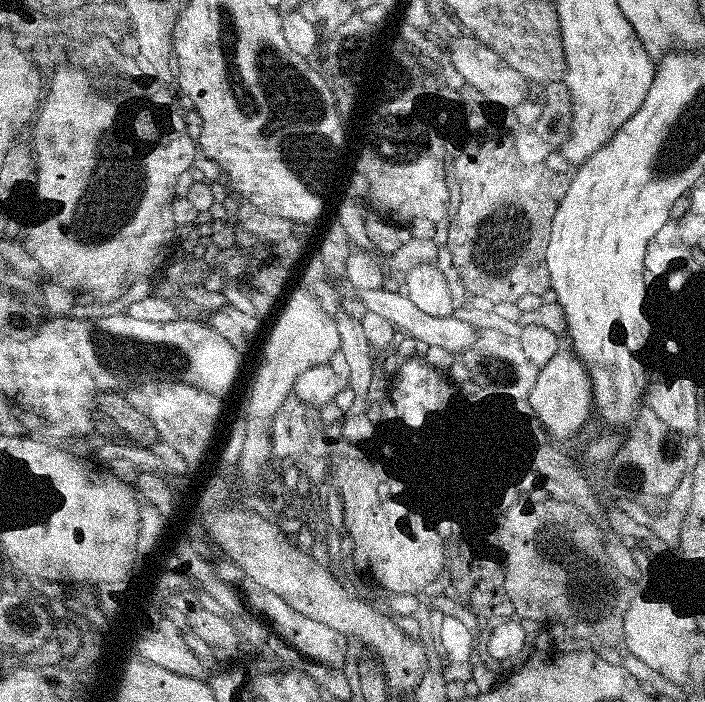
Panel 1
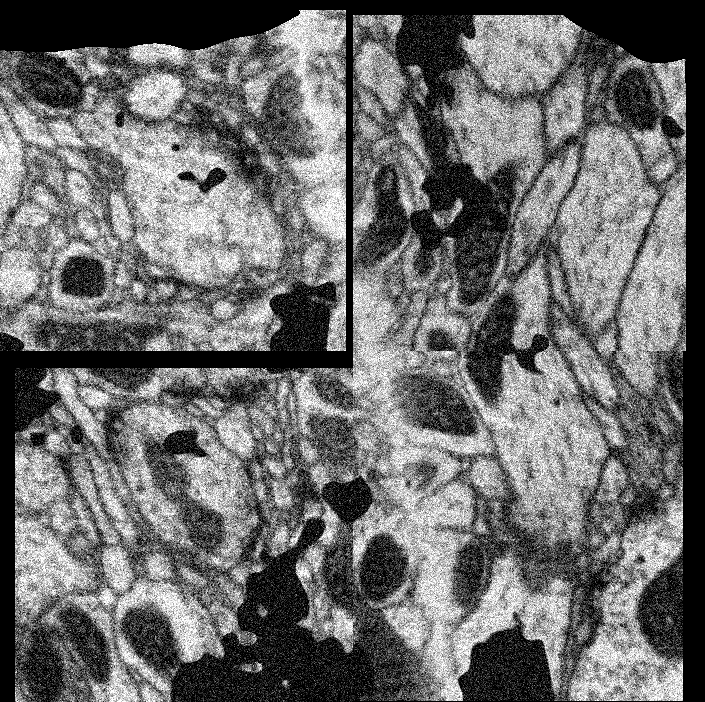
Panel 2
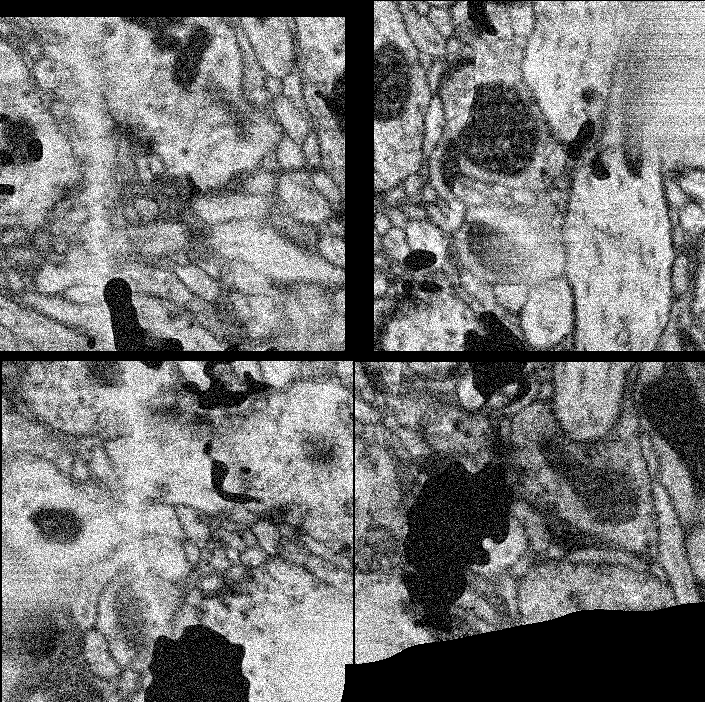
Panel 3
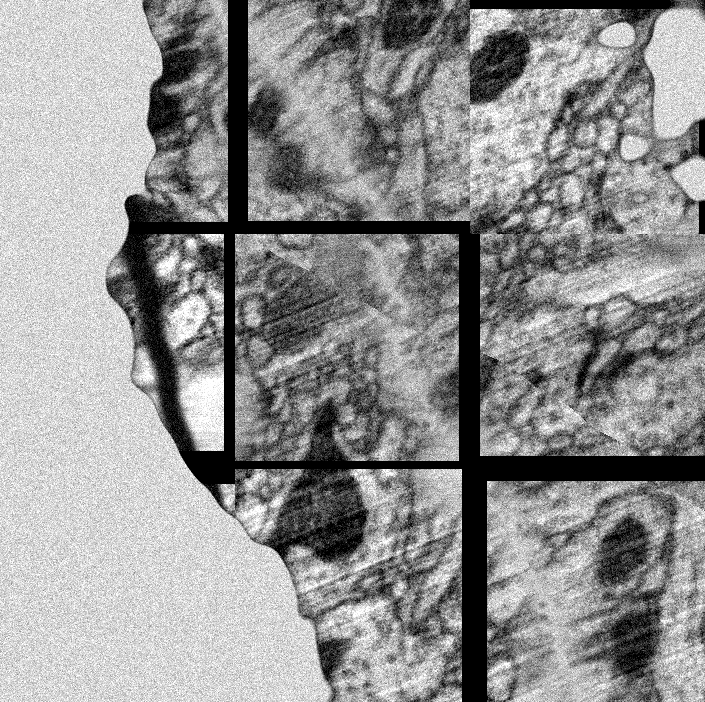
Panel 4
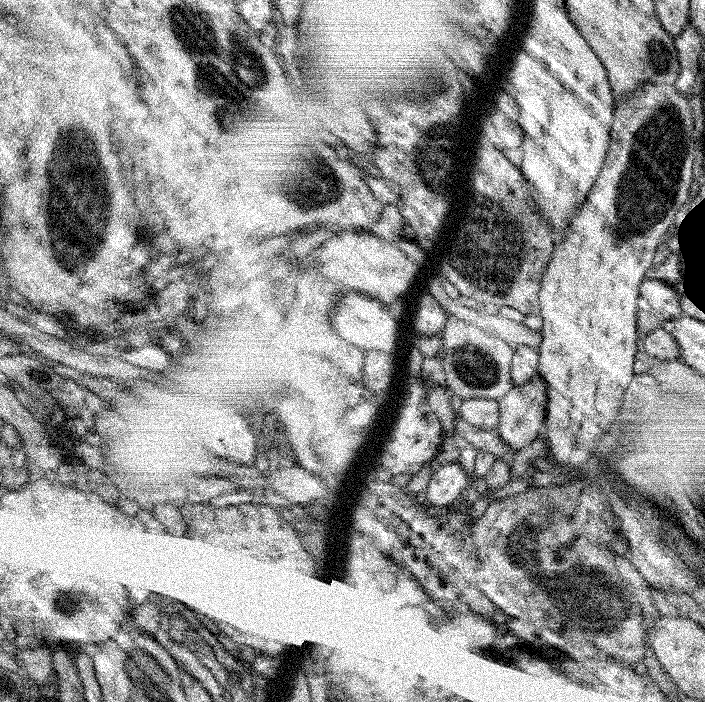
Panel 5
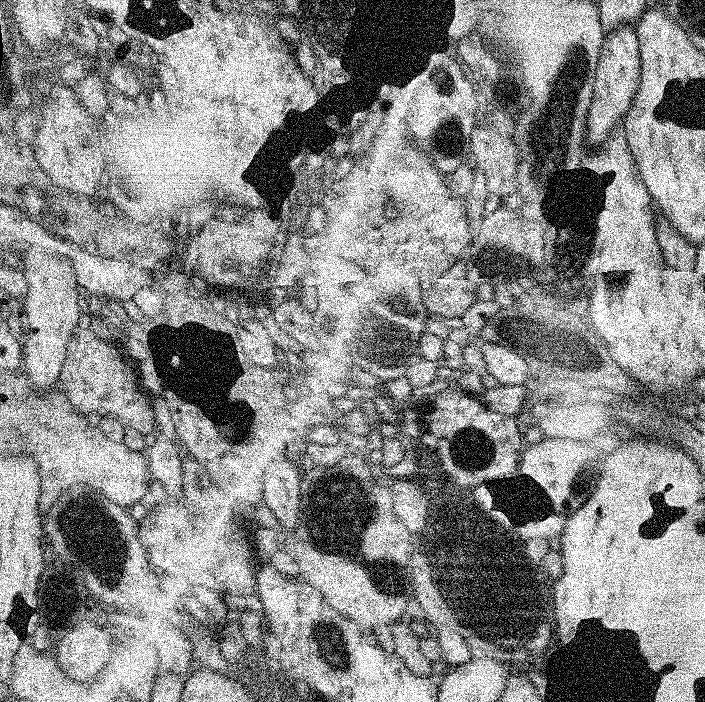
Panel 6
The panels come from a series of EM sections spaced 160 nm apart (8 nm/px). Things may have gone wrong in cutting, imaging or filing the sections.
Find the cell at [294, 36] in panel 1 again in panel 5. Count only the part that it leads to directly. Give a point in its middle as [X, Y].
[256, 3]

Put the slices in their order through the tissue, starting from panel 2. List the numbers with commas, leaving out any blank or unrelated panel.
2, 6, 4, 3, 5, 1

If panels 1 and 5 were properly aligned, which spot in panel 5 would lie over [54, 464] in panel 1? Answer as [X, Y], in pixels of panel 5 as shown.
[81, 500]

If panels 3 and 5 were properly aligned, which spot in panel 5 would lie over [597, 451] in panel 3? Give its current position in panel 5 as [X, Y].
[577, 558]

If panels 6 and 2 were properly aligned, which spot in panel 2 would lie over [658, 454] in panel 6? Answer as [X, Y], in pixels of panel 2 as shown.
[544, 533]

